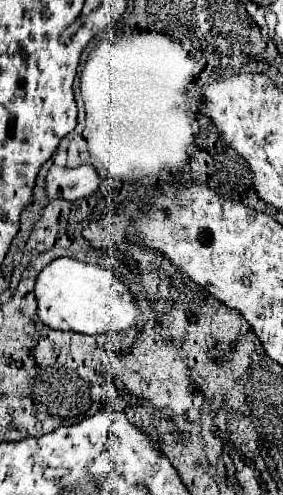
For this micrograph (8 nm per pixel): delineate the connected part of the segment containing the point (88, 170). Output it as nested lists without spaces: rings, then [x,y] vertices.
[[[80,165],[76,169],[52,167],[46,179],[48,199],[76,201],[92,195],[100,187],[100,175],[92,165]]]

